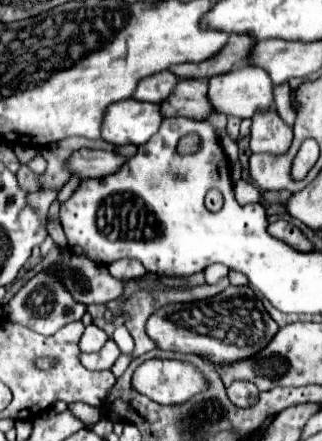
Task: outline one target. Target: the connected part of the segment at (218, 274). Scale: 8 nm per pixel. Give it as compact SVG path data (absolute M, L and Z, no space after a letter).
M211 264L205 268L205 276L207 276L207 284L215 284L219 282L221 278L225 278L229 274L229 270L221 264Z

